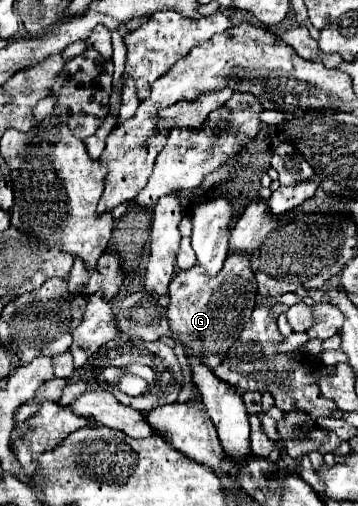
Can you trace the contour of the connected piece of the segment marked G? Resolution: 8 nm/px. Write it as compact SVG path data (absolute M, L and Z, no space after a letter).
M230 253L224 267L214 277L206 277L198 265L188 271L180 271L170 281L170 329L174 331L176 341L180 341L184 347L190 347L204 365L216 369L230 345L250 323L256 295L258 287L250 269L250 257L246 257L246 253Z

